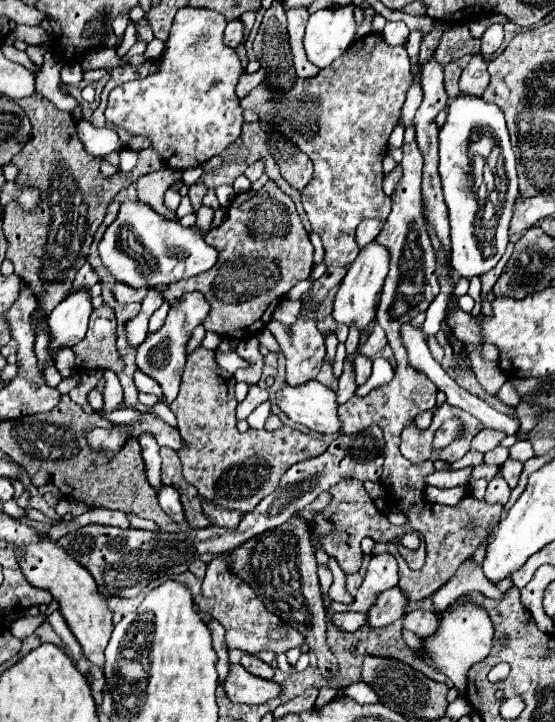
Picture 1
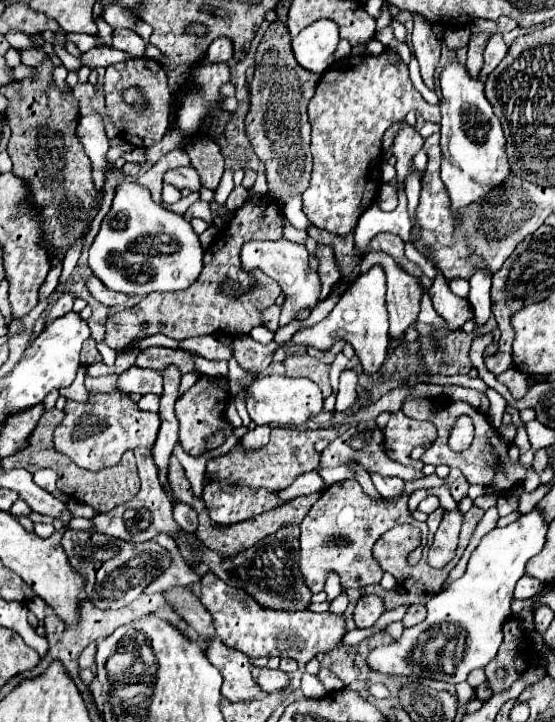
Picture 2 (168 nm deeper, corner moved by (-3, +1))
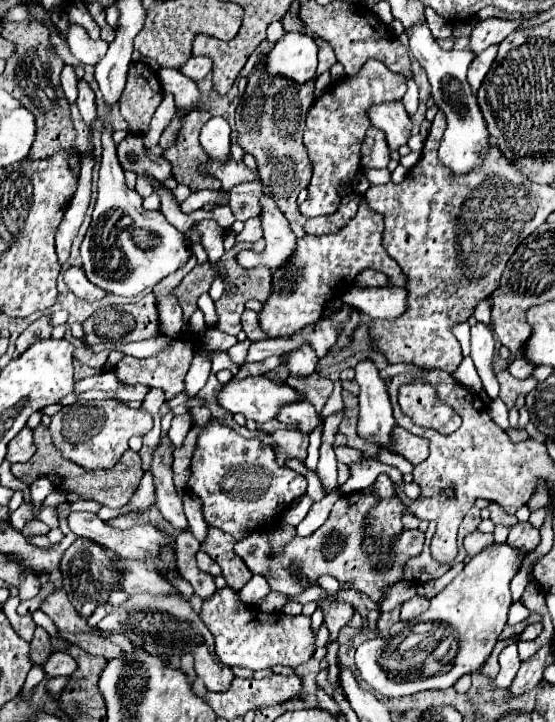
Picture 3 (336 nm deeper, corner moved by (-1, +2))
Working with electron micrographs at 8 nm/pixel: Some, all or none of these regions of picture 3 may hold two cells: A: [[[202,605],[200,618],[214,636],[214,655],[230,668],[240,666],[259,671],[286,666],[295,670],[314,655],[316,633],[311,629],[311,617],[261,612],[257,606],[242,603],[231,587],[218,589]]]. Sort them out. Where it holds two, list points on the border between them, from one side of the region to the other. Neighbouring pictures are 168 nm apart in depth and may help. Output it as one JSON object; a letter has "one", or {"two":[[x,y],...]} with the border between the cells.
{"A":"one"}

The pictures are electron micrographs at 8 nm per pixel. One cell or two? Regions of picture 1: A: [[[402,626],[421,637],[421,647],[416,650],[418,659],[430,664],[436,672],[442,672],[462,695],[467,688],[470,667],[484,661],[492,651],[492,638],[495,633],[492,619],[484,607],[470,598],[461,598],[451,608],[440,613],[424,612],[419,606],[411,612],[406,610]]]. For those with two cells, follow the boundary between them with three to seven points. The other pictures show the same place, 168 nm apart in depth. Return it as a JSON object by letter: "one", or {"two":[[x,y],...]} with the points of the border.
{"A":{"two":[[437,613],[435,629],[428,635],[421,637]]}}

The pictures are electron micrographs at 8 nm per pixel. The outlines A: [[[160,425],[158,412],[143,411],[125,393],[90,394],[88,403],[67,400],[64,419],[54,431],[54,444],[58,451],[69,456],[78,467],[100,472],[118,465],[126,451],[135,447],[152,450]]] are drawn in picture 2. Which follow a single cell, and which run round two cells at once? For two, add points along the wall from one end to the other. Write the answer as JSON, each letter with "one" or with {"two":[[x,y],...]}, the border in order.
{"A":"one"}

